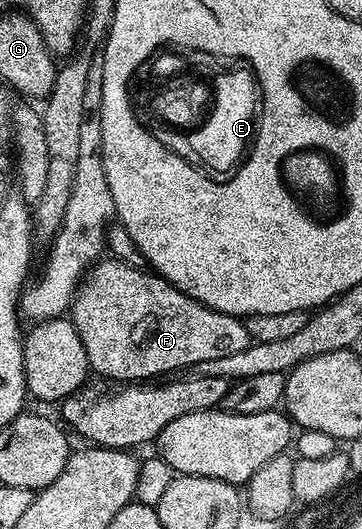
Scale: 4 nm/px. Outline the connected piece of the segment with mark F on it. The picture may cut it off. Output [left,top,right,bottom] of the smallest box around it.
[70,256,250,384]

